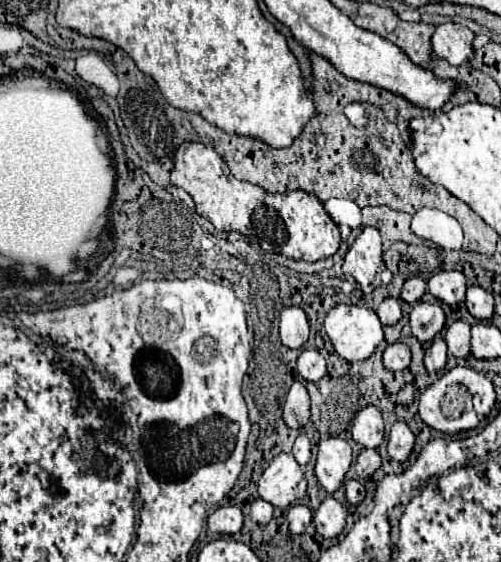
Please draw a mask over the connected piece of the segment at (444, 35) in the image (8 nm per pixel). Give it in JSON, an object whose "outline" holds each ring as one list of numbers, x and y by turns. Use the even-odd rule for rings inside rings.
{"outline":[[444,23,436,27,436,33,432,35,432,47,438,57,444,57,450,65,462,65,466,63,474,49,474,33,460,25,460,23]]}

